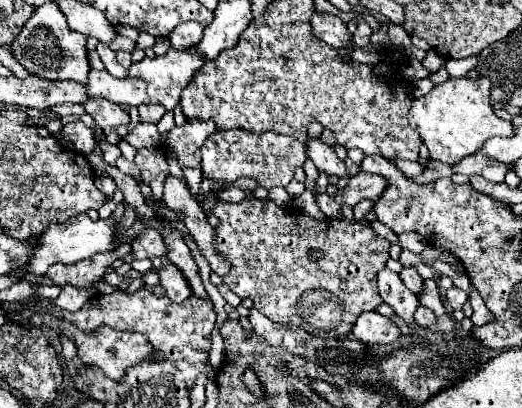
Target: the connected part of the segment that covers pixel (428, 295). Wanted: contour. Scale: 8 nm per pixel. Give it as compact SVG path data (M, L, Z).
M425 279L423 281L423 289L421 289L421 295L419 295L419 303L427 309L431 309L437 317L445 315L445 307L439 299L439 293L437 293L437 283L433 279Z

